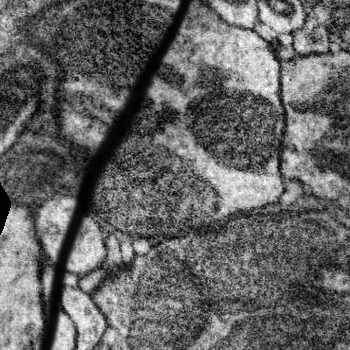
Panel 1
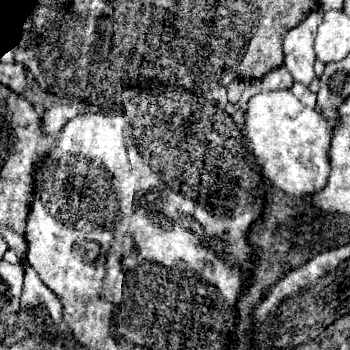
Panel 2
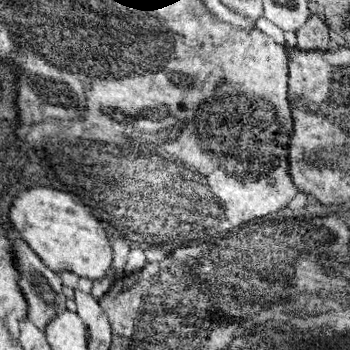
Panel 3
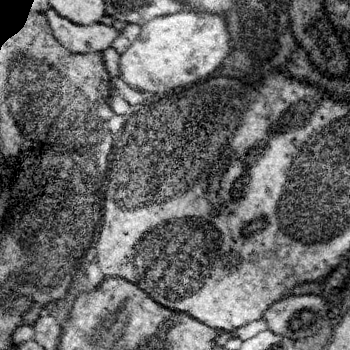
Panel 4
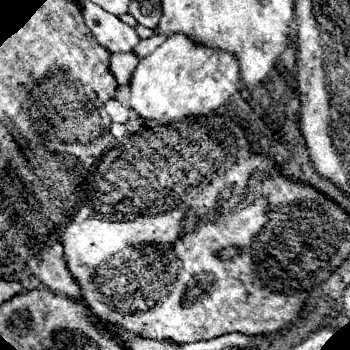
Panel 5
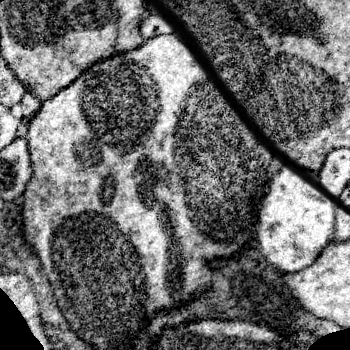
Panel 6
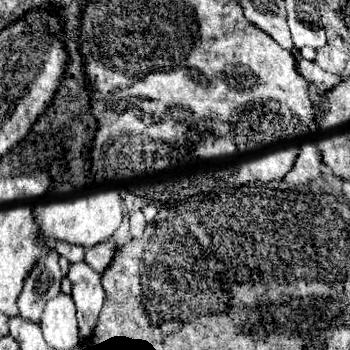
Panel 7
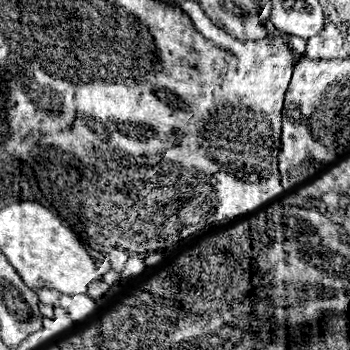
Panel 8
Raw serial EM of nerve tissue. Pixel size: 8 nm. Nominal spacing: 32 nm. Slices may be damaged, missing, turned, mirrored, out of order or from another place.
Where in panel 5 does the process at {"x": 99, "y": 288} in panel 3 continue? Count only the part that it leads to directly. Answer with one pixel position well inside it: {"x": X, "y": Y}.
{"x": 122, "y": 66}

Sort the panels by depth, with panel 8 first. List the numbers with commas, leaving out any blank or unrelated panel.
8, 3, 4, 1, 6, 2, 7, 5

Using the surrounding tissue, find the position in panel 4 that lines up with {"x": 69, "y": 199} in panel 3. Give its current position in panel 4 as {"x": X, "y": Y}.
{"x": 204, "y": 72}

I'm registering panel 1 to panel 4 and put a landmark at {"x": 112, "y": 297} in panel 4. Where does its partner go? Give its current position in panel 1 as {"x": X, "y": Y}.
{"x": 298, "y": 167}

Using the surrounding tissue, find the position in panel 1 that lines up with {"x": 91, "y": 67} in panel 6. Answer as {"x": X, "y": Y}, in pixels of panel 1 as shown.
{"x": 287, "y": 121}

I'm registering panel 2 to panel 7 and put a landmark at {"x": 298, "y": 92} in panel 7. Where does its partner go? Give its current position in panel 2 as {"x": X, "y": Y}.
{"x": 33, "y": 224}

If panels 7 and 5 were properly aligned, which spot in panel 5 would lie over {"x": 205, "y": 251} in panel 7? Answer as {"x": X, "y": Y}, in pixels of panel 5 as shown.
{"x": 57, "y": 139}

